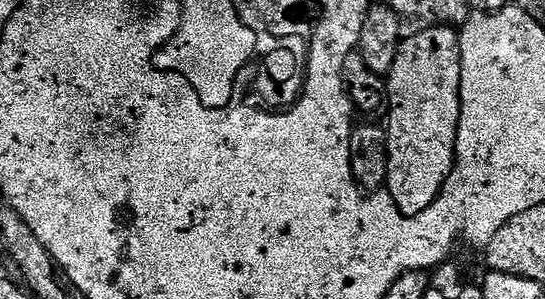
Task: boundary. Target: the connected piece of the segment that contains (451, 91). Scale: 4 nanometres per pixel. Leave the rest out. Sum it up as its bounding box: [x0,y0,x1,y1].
[385,26,462,218]

